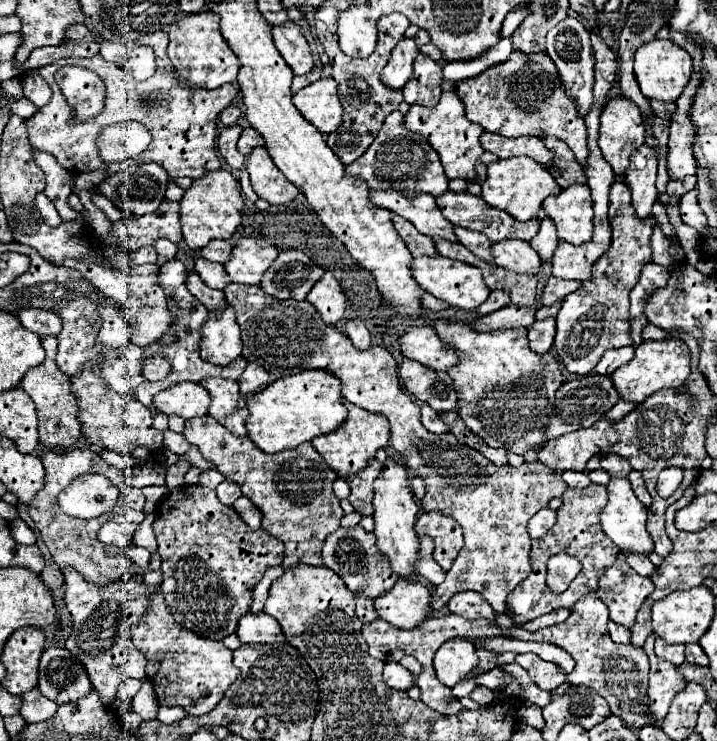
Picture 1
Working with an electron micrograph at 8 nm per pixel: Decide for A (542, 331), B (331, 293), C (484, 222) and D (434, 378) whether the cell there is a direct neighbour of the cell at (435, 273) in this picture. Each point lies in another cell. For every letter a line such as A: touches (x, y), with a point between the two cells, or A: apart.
A: apart
B: apart
C: apart
D: apart

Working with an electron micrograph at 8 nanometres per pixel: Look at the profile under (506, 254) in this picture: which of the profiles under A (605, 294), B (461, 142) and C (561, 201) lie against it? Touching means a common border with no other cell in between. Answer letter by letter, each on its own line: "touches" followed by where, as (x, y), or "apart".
A: apart
B: apart
C: apart

